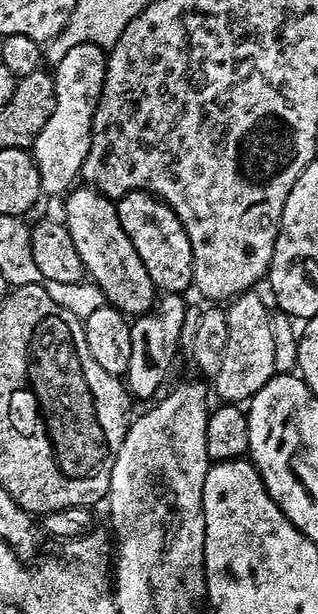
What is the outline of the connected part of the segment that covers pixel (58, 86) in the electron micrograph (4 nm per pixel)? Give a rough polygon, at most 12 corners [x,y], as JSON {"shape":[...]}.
{"shape":[[97,44],[54,65],[54,114],[30,149],[45,197],[77,183],[107,65]]}

